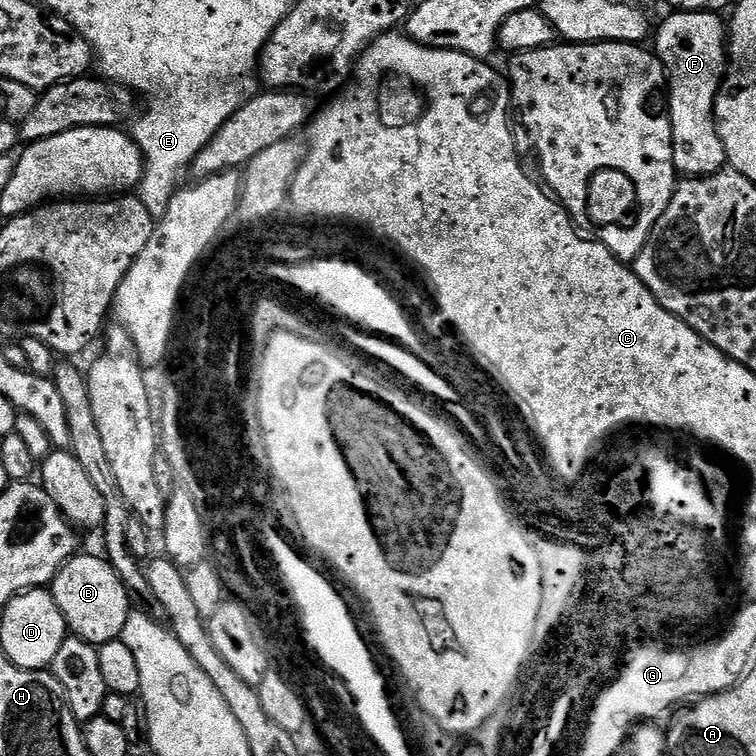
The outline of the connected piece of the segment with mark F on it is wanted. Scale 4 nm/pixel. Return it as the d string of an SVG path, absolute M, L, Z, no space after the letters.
M673 11L664 21L659 21L654 32L656 40L655 55L664 63L664 70L670 81L670 99L668 113L672 119L672 157L677 173L681 177L709 176L719 172L728 164L728 155L724 149L724 140L716 128L716 99L724 84L725 75L730 67L730 57L726 47L729 29L723 15L715 12Z

